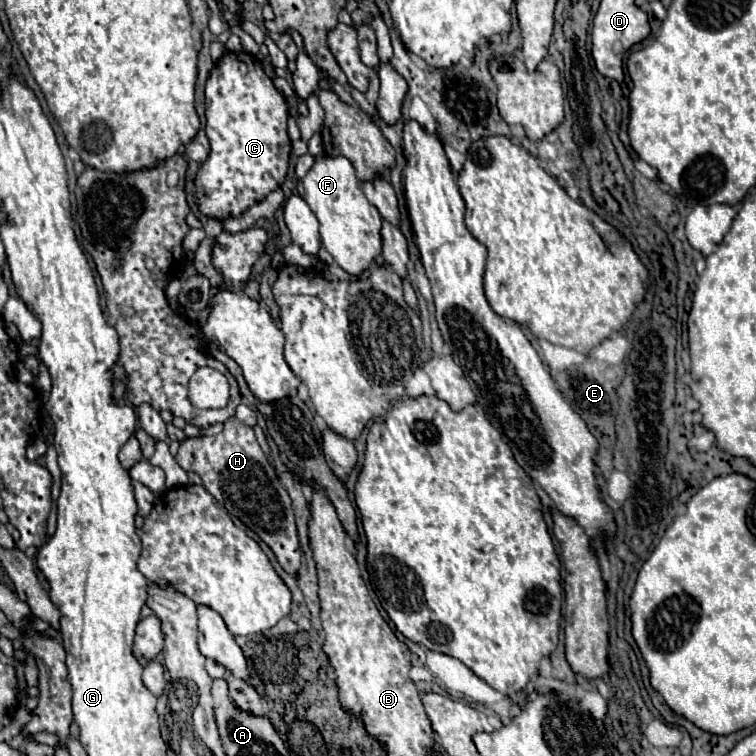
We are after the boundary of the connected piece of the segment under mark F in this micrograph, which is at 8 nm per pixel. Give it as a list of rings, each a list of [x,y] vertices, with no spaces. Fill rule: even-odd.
[[[344,156],[316,158],[314,166],[302,180],[304,200],[320,222],[320,238],[324,248],[334,256],[336,264],[348,274],[360,274],[370,268],[374,258],[382,252],[380,240],[380,212],[366,200],[362,184],[354,174],[352,164]]]

